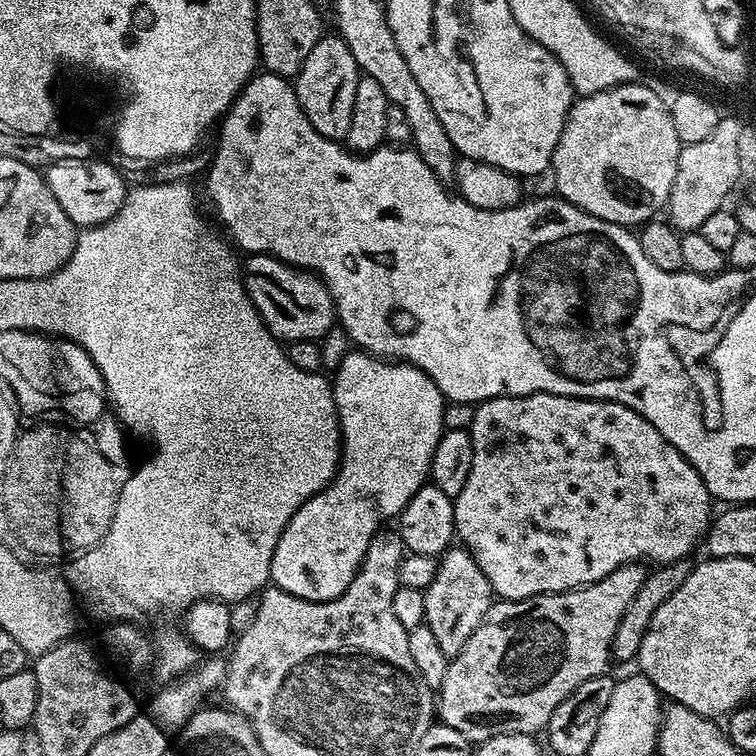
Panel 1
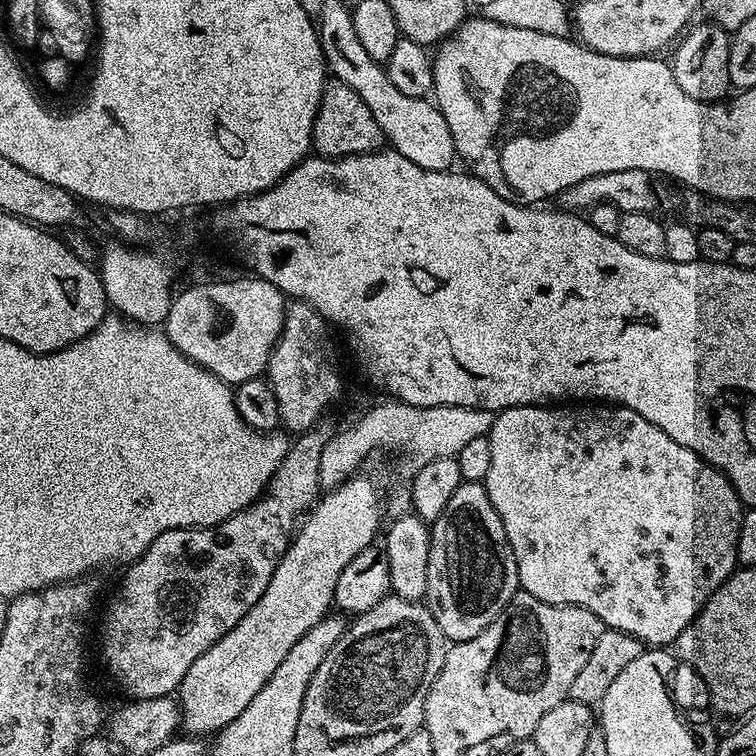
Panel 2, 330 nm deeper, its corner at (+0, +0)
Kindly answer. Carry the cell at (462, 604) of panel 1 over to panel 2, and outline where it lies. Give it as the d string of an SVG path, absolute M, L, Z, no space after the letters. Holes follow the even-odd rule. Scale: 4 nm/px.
M466 480L450 494L446 510L431 525L430 566L426 578L426 603L445 641L469 640L512 601L520 588L514 550L506 538L502 518L490 502L483 483Z

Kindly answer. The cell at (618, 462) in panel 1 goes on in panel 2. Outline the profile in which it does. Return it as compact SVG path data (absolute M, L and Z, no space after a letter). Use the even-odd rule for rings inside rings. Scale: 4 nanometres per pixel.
M584 402L579 406L523 404L495 413L487 438L490 442L490 470L486 470L482 483L494 510L498 510L498 518L502 518L510 550L514 550L520 588L534 598L547 604L569 604L590 610L590 614L604 623L605 629L628 632L645 646L672 646L682 630L686 630L686 626L690 626L704 609L704 603L716 593L718 586L727 582L736 571L738 530L745 514L739 494L732 483L716 468L711 468L698 453L686 450L686 446L678 446L670 434L662 434L662 430L658 430L654 422L646 422L642 414L608 402Z

